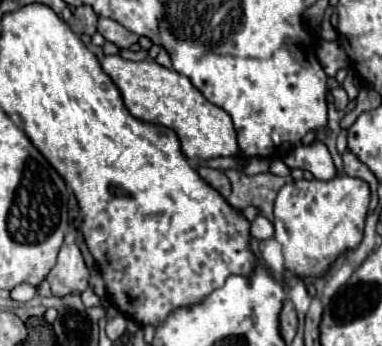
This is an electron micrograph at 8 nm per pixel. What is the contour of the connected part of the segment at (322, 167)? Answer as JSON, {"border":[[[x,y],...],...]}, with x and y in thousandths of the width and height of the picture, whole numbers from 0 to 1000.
{"border":[[[822,413],[806,425],[770,425],[749,454],[743,471],[770,488],[785,483],[796,494],[812,494],[838,523],[864,523],[880,506],[880,483],[869,471],[869,454],[843,413]]]}

